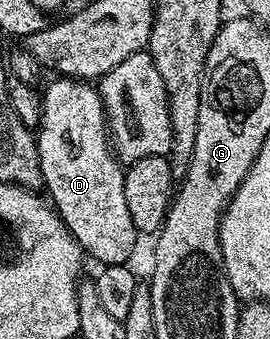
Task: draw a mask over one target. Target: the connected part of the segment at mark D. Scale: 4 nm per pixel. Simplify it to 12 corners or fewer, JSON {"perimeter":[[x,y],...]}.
{"perimeter":[[65,76],[41,91],[42,186],[102,266],[140,235],[102,97]]}

